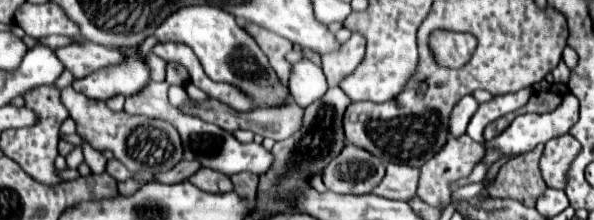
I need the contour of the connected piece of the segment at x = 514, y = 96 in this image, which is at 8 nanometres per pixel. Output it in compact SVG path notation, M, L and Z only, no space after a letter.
M522 88L522 90L512 92L512 94L494 96L490 102L484 102L484 104L476 110L476 114L472 116L472 120L470 120L470 124L468 124L466 134L468 134L472 140L476 140L476 142L482 144L482 142L484 142L484 138L482 138L484 128L486 128L490 122L498 120L500 116L522 108L522 106L528 102L530 96L532 96L532 88Z

